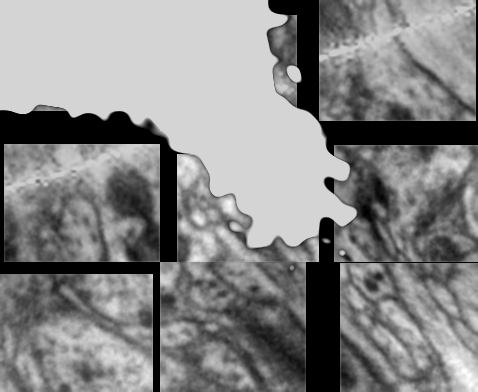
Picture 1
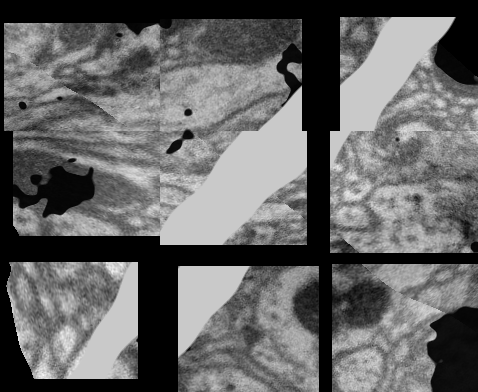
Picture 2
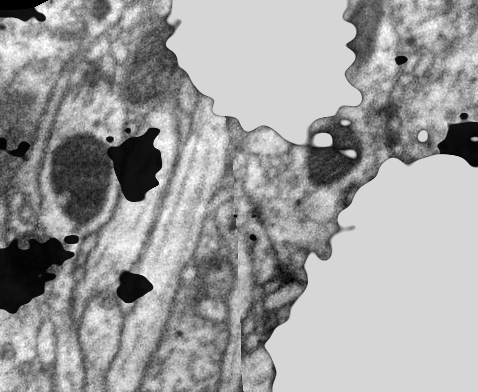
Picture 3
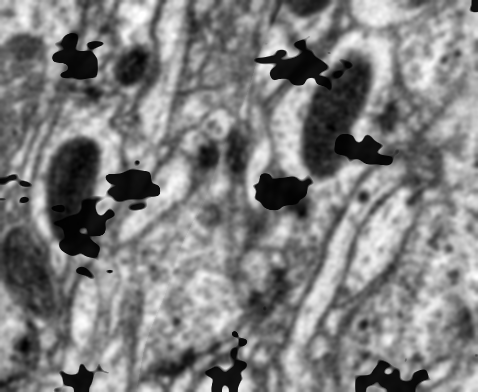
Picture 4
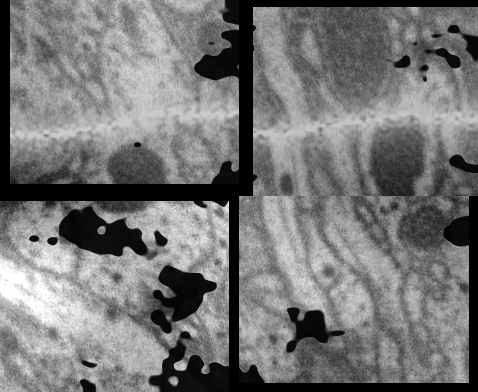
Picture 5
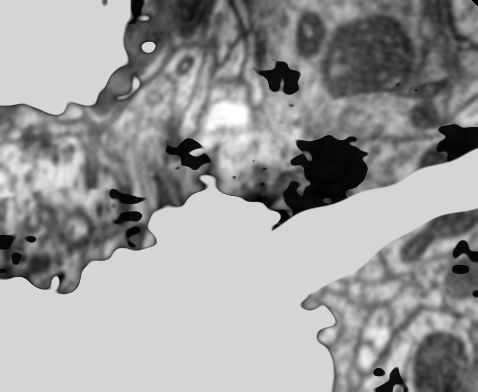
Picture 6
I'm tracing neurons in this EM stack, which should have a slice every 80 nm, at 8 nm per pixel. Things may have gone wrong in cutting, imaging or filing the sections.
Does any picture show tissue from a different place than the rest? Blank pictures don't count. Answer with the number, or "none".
6

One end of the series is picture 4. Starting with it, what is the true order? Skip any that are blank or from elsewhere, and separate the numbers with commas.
4, 3, 5, 1, 2

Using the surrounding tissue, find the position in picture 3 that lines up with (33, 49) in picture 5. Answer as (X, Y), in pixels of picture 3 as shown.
(461, 40)

